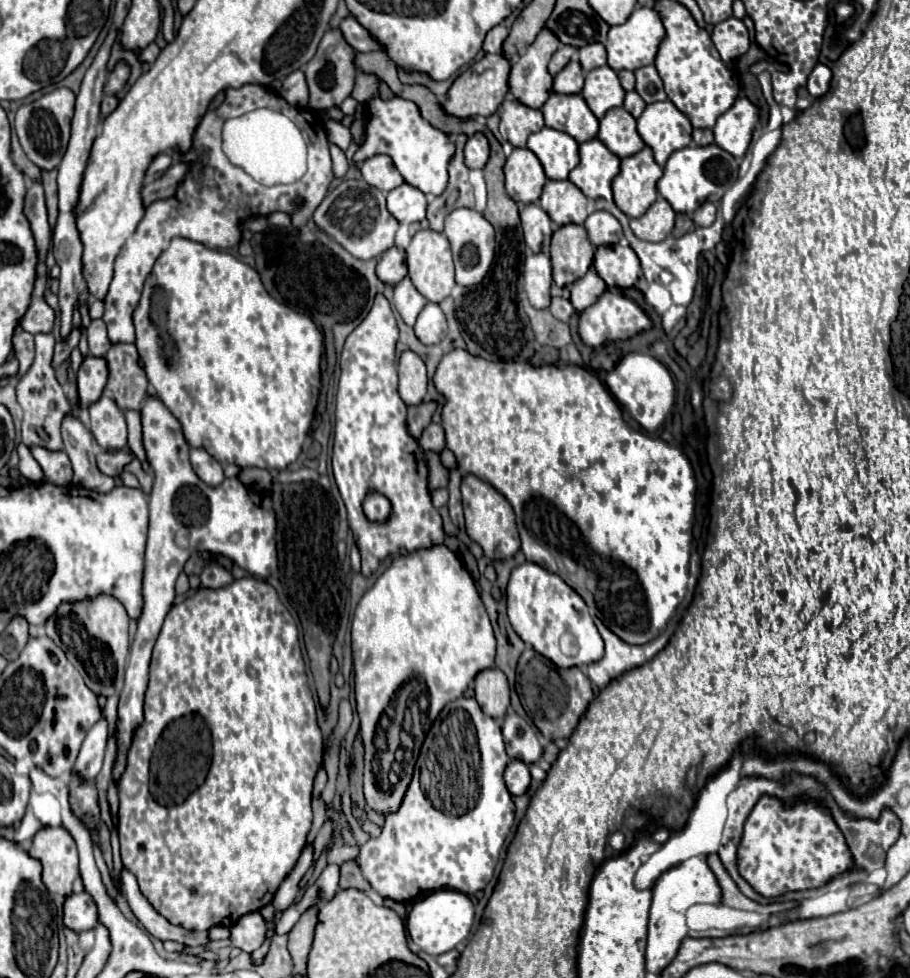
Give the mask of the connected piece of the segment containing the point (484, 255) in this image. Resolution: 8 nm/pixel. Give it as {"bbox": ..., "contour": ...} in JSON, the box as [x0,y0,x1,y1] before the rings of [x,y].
{"bbox":[445,209,495,287],"contour":[[[459,209],[451,211],[445,219],[445,235],[453,247],[453,263],[455,263],[455,281],[461,287],[473,287],[483,281],[487,275],[493,255],[495,255],[495,229],[493,225],[475,209]]]}

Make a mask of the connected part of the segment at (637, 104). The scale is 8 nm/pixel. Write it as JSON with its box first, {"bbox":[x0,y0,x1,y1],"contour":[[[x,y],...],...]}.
{"bbox":[623,91,645,119],"contour":[[[629,91],[629,93],[625,95],[625,103],[623,103],[623,107],[637,119],[637,117],[643,113],[643,109],[645,109],[645,101],[639,97],[637,91]]]}

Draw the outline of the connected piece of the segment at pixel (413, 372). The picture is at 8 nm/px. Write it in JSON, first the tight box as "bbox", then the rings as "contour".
{"bbox":[399,351,427,405],"contour":[[[405,351],[399,357],[399,395],[407,405],[419,405],[427,393],[427,369],[423,359]]]}

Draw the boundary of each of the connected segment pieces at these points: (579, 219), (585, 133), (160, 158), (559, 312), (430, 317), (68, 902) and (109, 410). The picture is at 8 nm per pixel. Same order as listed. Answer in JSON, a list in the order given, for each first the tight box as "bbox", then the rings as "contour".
[{"bbox":[539,181,589,227],"contour":[[[547,181],[539,199],[543,211],[547,211],[551,221],[559,227],[569,223],[583,225],[589,215],[585,211],[585,203],[585,195],[571,181]]]},{"bbox":[541,93,599,143],"contour":[[[551,93],[541,111],[547,127],[571,135],[577,143],[585,143],[597,137],[599,121],[581,95]]]},{"bbox":[147,153,173,177],"contour":[[[165,153],[163,155],[157,155],[153,159],[149,171],[147,171],[147,177],[153,177],[157,171],[167,171],[171,167],[171,163],[173,163],[173,157],[171,155],[165,155]]]},{"bbox":[549,297,575,321],"contour":[[[553,297],[549,311],[551,311],[551,315],[553,315],[555,319],[559,319],[559,321],[569,321],[569,317],[575,313],[573,305],[571,305],[567,299],[563,299],[563,297]]]},{"bbox":[415,303,447,345],"contour":[[[427,303],[417,317],[415,335],[423,345],[435,345],[447,333],[447,321],[437,303]]]},{"bbox":[63,891,99,933],"contour":[[[85,891],[69,895],[65,899],[65,907],[63,907],[63,921],[69,929],[73,929],[77,933],[93,929],[99,923],[93,897]]]},{"bbox":[89,395,127,451],"contour":[[[103,395],[99,401],[89,405],[89,417],[91,433],[103,449],[117,451],[127,445],[127,425],[123,411],[119,411],[117,403],[109,395]]]}]

